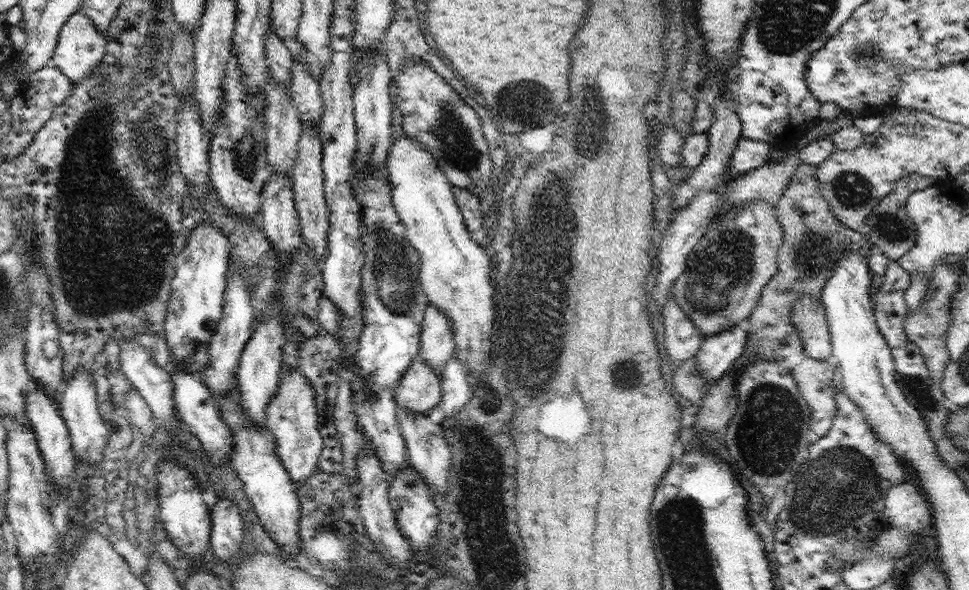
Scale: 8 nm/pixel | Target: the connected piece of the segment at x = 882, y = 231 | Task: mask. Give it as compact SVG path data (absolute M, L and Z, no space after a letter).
M914 173L900 178L896 182L894 190L889 192L866 217L865 224L870 226L870 232L867 235L869 245L879 248L889 259L895 261L908 253L916 244L918 235L916 225L912 223L912 219L907 213L906 201L913 192L931 187L936 182L937 179L932 176L922 176L922 174Z

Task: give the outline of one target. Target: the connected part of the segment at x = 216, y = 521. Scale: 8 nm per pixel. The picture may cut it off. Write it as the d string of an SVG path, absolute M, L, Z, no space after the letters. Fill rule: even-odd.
M225 497L219 500L211 512L209 544L220 562L228 562L242 550L244 521L232 502L226 502Z

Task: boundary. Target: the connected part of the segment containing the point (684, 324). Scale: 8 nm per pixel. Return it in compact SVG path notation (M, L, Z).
M670 288L669 302L663 311L664 317L664 348L666 348L667 361L672 365L682 365L686 360L695 358L700 350L703 338L693 326L679 305L675 302Z

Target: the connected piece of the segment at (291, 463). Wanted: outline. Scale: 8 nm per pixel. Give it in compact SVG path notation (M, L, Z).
M295 371L283 374L278 394L272 396L266 408L265 426L276 437L276 454L297 485L306 482L314 474L314 470L319 468L318 458L323 449L323 439L317 427L317 410L312 384Z

